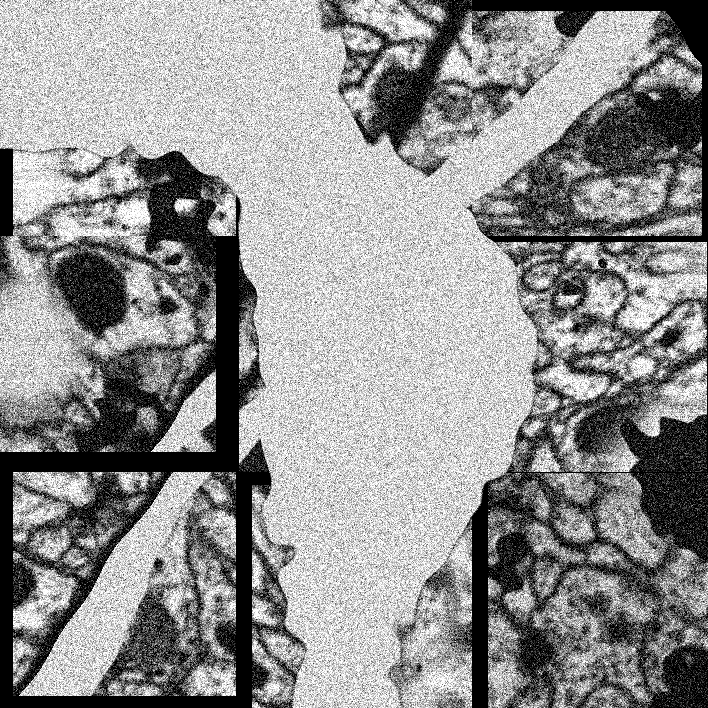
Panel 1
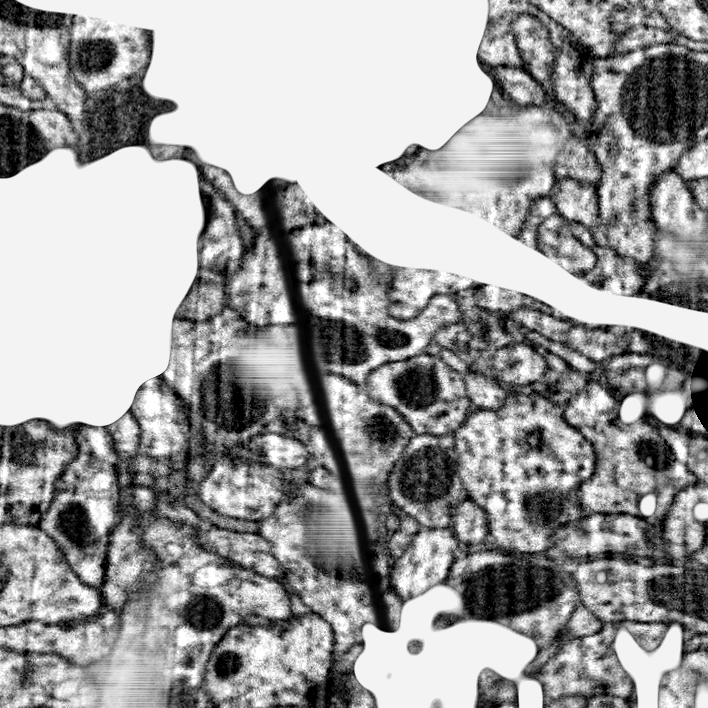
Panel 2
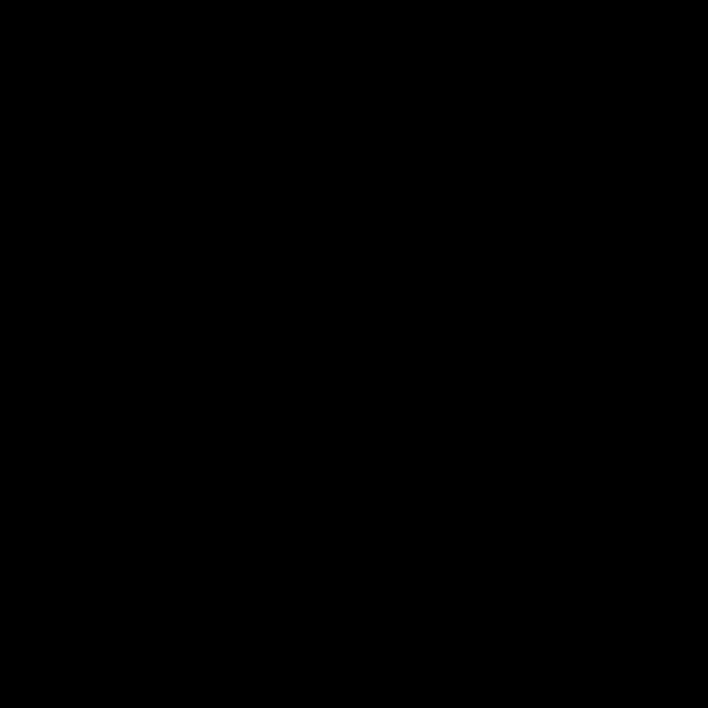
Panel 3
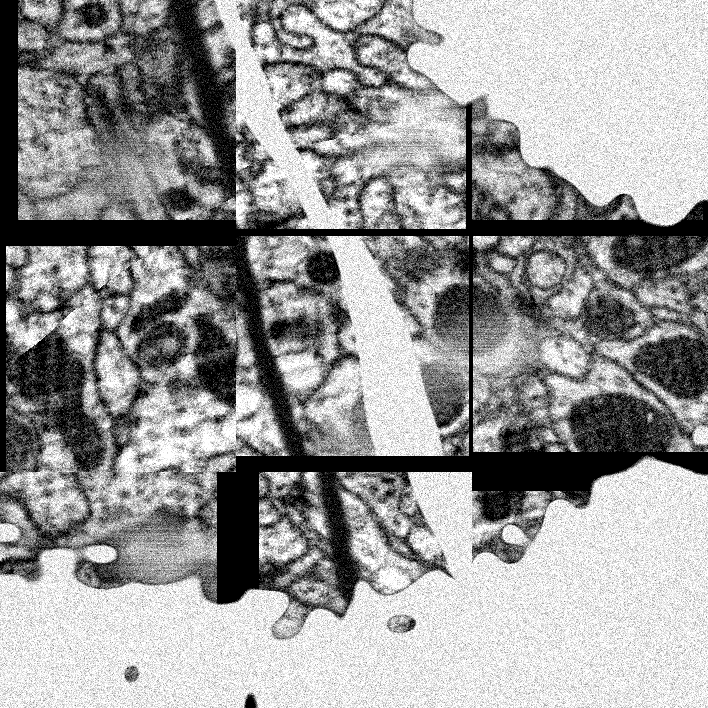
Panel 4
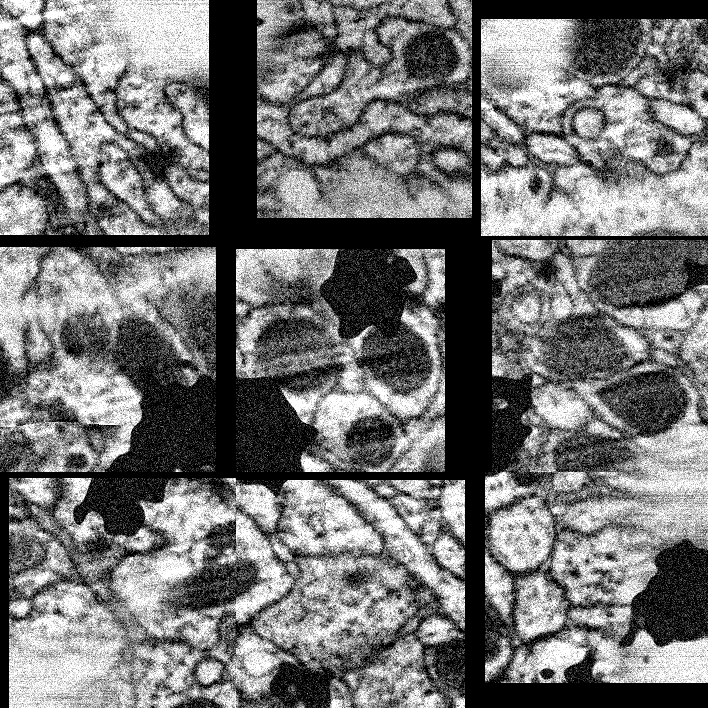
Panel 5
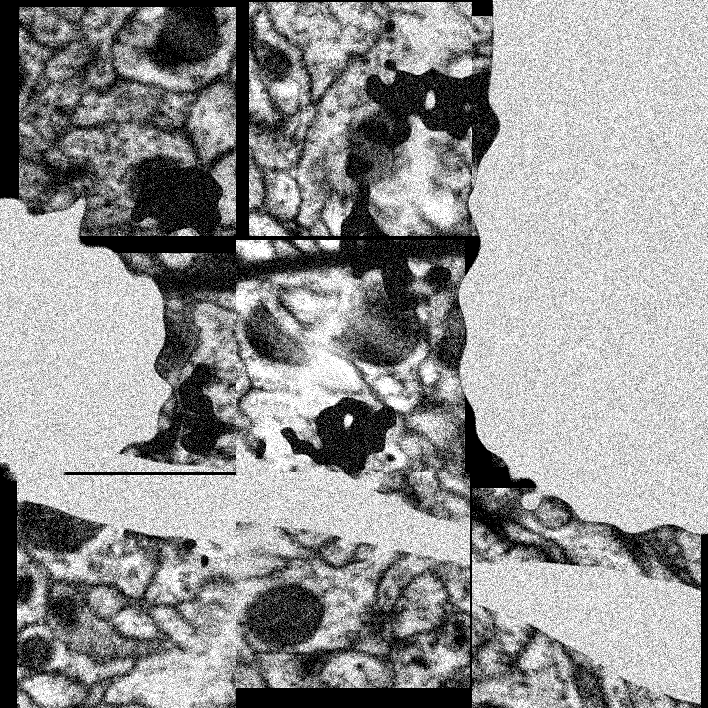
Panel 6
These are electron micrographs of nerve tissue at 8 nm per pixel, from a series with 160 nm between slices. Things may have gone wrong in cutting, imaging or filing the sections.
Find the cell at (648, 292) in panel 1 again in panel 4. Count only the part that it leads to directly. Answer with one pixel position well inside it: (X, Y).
(677, 364)

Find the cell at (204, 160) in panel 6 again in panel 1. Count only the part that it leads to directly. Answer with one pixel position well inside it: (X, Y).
(689, 581)

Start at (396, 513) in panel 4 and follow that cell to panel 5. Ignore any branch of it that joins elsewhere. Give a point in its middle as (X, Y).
(415, 511)

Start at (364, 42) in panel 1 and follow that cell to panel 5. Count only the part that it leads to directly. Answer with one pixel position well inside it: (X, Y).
(547, 147)

